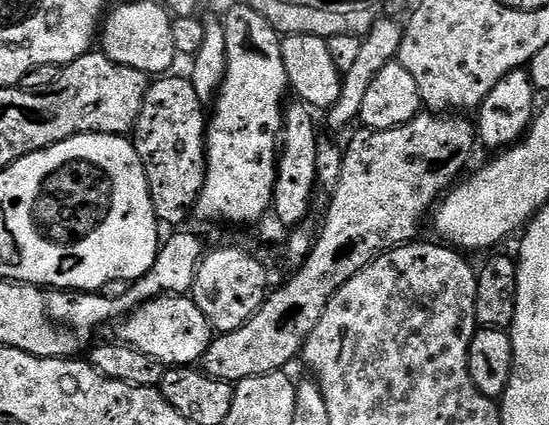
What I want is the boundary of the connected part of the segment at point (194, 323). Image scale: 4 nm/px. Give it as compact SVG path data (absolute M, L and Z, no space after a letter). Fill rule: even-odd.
M177 294L154 298L151 302L136 307L118 328L117 337L121 341L128 342L132 348L144 352L144 356L152 356L152 360L167 368L201 363L204 352L208 352L212 337L211 324L204 312L200 312L193 297Z

